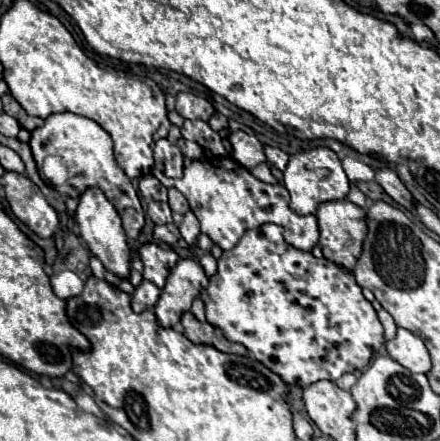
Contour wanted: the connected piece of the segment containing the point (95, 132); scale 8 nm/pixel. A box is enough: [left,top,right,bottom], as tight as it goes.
[29,112,145,238]

